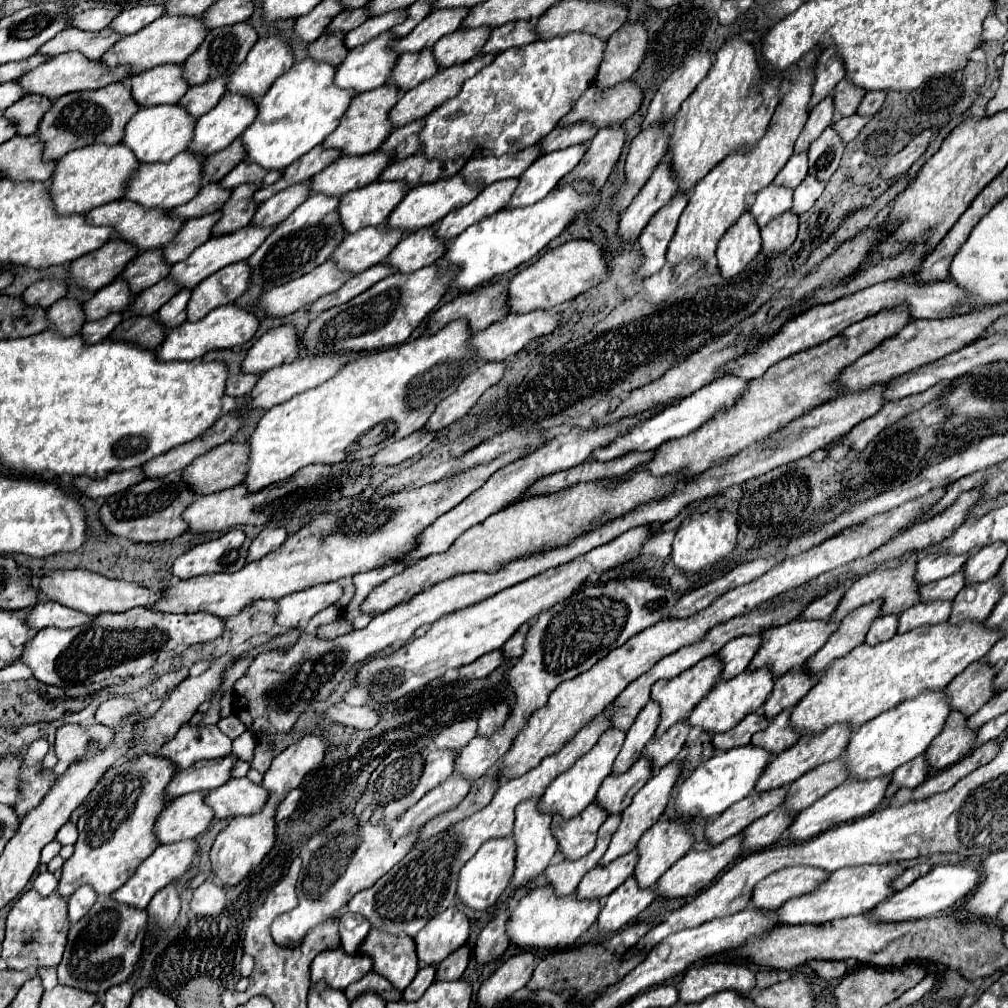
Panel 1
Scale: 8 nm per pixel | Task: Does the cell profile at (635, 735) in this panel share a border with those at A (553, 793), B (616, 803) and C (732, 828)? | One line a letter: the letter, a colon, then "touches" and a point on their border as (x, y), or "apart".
A: touches (618, 753)
B: touches (625, 771)
C: apart

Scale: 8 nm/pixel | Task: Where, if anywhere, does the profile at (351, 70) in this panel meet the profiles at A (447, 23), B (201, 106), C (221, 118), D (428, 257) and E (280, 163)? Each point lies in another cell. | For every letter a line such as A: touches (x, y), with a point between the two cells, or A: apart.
A: touches (392, 49)
B: apart
C: apart
D: apart
E: touches (340, 87)

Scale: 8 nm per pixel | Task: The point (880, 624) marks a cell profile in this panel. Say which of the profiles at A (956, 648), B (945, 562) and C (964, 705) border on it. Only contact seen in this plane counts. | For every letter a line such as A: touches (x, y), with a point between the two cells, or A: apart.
A: touches (880, 641)
B: apart
C: apart

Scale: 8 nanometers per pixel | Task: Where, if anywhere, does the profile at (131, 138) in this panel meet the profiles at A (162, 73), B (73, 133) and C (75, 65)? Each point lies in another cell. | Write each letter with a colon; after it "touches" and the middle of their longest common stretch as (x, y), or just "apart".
A: touches (158, 105)
B: touches (127, 122)
C: apart

